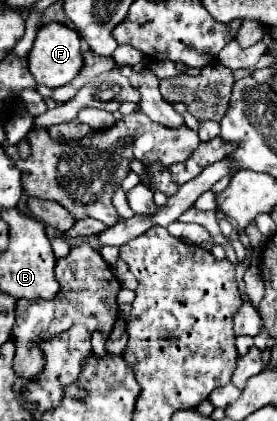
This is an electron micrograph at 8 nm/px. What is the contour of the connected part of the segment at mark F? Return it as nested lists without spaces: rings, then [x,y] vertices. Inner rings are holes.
[[[50,22],[50,24],[40,26],[36,40],[34,40],[34,46],[28,52],[28,68],[38,84],[44,84],[48,88],[64,86],[80,74],[82,66],[84,66],[82,38],[78,36],[76,30],[68,28],[66,24],[58,24],[58,22]]]

